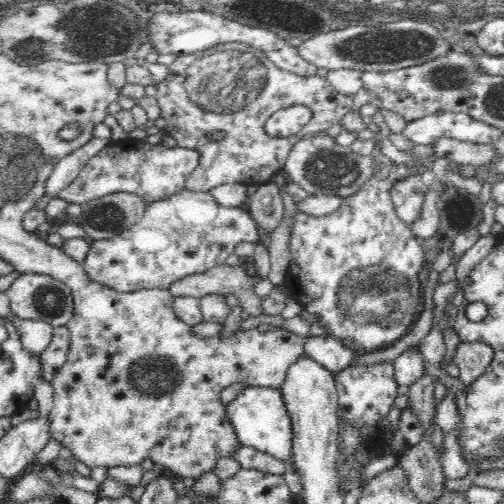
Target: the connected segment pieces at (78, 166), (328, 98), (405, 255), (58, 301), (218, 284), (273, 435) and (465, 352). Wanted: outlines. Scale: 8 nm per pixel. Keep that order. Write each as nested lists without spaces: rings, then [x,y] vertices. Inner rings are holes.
[[[97,137],[92,138],[88,144],[84,144],[82,148],[70,152],[66,158],[62,158],[56,166],[54,166],[50,178],[45,184],[45,195],[48,198],[56,198],[60,190],[64,187],[70,186],[79,172],[86,166],[90,158],[96,156],[100,150],[104,150],[105,144],[112,142],[111,139],[100,139]]]
[[[226,42],[224,44],[218,44],[210,50],[204,50],[204,52],[196,52],[194,54],[184,54],[178,56],[175,61],[168,68],[167,78],[158,83],[156,86],[156,99],[158,99],[158,105],[160,105],[161,117],[166,120],[166,126],[164,130],[166,133],[170,134],[177,140],[177,146],[182,146],[184,148],[196,148],[200,155],[200,164],[196,167],[196,170],[188,176],[185,182],[185,188],[192,192],[209,192],[211,188],[216,188],[221,184],[240,184],[252,185],[254,183],[262,185],[263,183],[268,183],[271,180],[271,176],[280,169],[283,168],[292,147],[296,142],[302,140],[306,135],[312,135],[316,133],[322,133],[324,130],[328,130],[334,124],[341,124],[342,118],[352,111],[352,106],[354,106],[354,95],[345,95],[341,92],[336,91],[329,83],[326,77],[320,77],[318,75],[312,75],[309,77],[298,76],[294,73],[288,72],[287,70],[280,70],[266,55],[264,52],[259,50],[252,50],[252,46],[244,46],[244,42]],[[290,106],[307,106],[312,111],[312,118],[300,132],[293,134],[292,136],[287,136],[286,138],[274,138],[270,136],[265,131],[265,122],[278,110],[283,108],[290,108]],[[221,130],[225,132],[225,139],[223,141],[210,141],[208,140],[208,134],[210,132]]]
[[[362,186],[352,196],[344,198],[342,206],[328,216],[315,217],[298,211],[292,225],[290,253],[291,266],[285,278],[290,296],[318,317],[315,329],[330,328],[330,334],[339,341],[355,340],[358,355],[400,340],[415,324],[424,306],[419,278],[426,266],[423,246],[412,229],[398,218],[389,190]]]
[[[21,274],[9,288],[10,309],[18,319],[41,320],[57,328],[67,326],[74,315],[75,305],[73,293],[64,283],[44,274]]]
[[[216,266],[201,274],[192,274],[174,282],[168,289],[174,299],[191,296],[202,299],[209,294],[233,294],[239,297],[243,313],[250,318],[263,314],[263,300],[255,293],[256,283],[246,274],[242,266]]]
[[[248,387],[244,388],[238,396],[226,404],[227,417],[233,424],[235,433],[237,434],[239,444],[243,446],[253,446],[254,448],[272,454],[272,456],[282,460],[287,467],[296,470],[291,466],[292,445],[293,445],[293,428],[290,415],[288,414],[284,399],[282,398],[280,389],[272,389],[269,387]]]
[[[459,342],[453,354],[453,364],[458,366],[459,379],[464,385],[472,385],[484,374],[492,362],[493,354],[493,348],[485,342]]]

